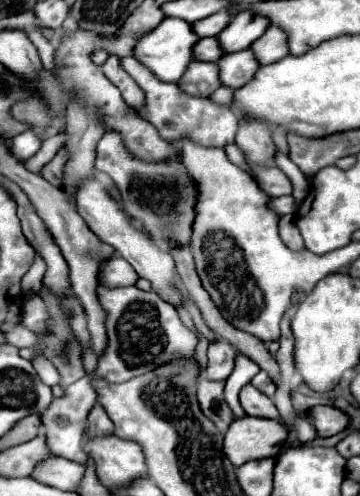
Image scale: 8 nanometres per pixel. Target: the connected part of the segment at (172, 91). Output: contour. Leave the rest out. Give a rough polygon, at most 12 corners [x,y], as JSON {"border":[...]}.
{"border":[[136,58],[124,70],[144,90],[138,118],[168,142],[234,142],[232,108],[160,82]]}

